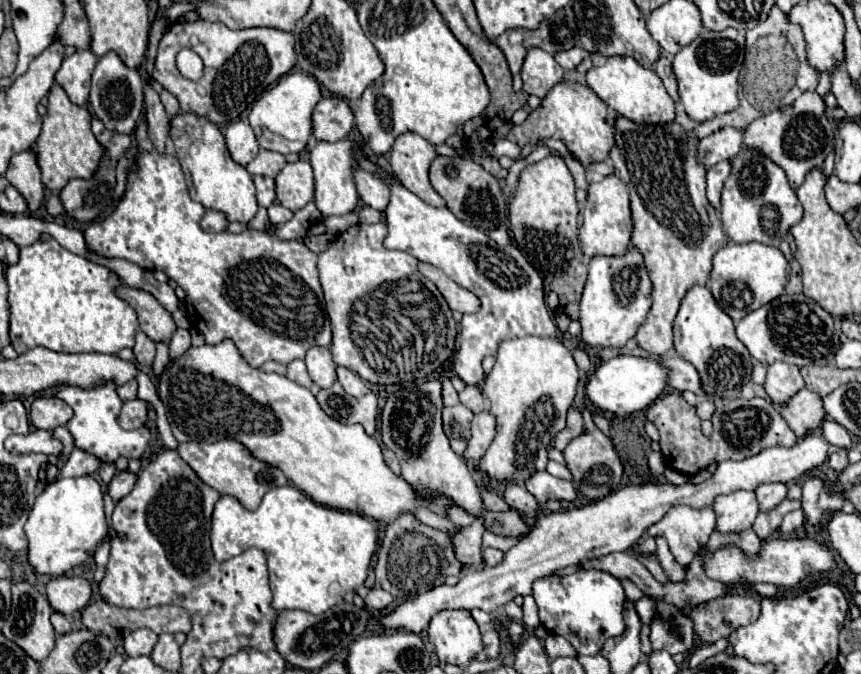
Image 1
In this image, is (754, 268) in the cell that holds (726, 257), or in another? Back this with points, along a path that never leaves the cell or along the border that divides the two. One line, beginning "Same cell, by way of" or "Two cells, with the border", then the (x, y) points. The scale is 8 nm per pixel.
Same cell, by way of (745, 264)

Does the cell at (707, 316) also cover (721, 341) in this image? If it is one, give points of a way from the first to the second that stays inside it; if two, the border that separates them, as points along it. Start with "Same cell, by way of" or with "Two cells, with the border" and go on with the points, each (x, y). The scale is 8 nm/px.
Same cell, by way of (715, 329)

